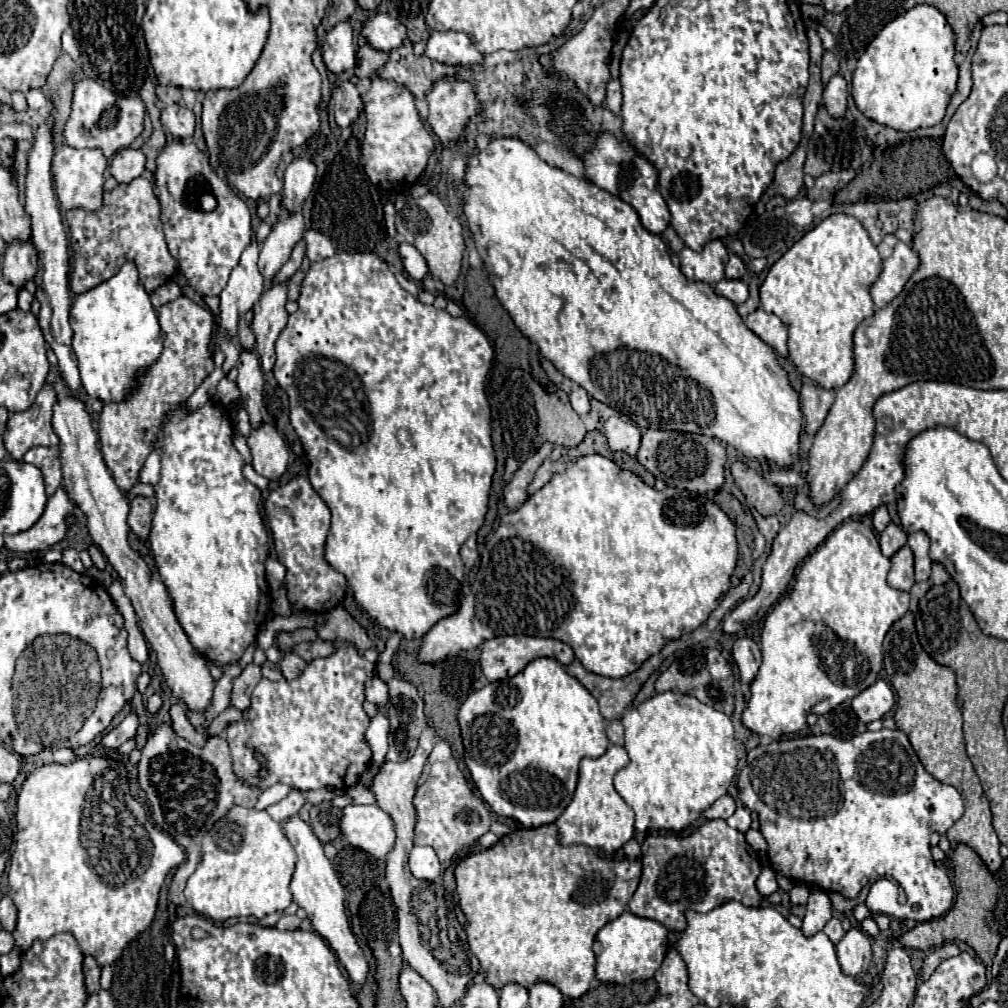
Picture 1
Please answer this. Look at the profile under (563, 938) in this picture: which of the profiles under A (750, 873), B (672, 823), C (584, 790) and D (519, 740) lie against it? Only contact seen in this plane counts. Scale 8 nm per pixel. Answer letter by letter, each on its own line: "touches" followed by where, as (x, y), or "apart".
A: touches (637, 884)
B: apart
C: touches (576, 843)
D: touches (536, 827)

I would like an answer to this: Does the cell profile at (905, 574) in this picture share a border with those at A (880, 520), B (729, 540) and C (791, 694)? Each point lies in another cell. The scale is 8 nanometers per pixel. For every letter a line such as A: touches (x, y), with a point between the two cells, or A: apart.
A: apart
B: apart
C: touches (889, 584)

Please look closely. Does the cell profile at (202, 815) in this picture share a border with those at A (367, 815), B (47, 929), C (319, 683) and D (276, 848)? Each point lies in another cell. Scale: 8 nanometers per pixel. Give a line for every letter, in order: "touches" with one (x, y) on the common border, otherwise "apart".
A: apart
B: touches (167, 833)
C: touches (233, 770)
D: touches (201, 850)

